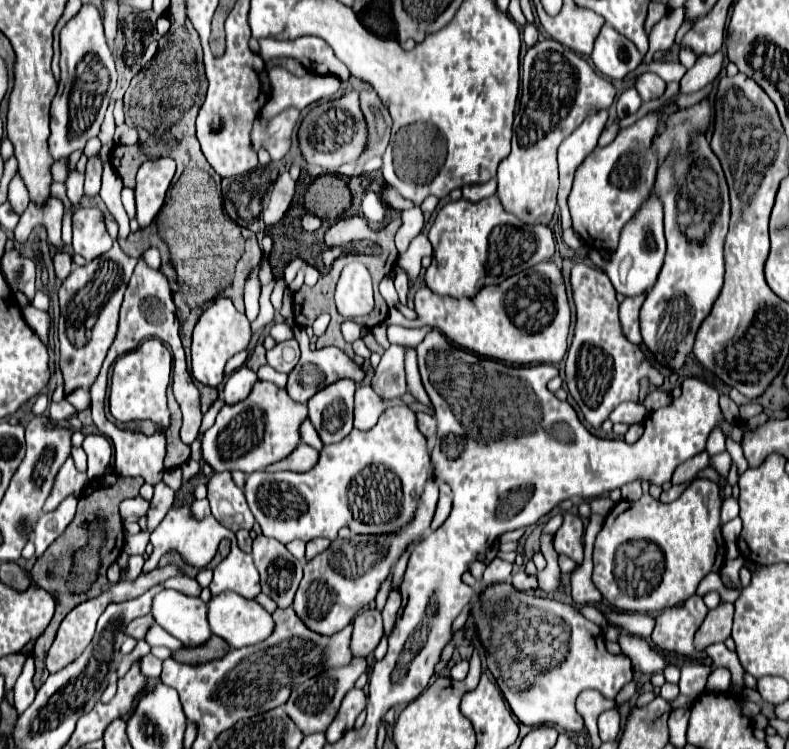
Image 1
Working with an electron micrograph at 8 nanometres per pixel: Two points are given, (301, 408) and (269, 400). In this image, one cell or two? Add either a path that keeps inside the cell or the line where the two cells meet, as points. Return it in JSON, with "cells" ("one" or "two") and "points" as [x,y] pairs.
{"cells":"one","points":[[281,413]]}

